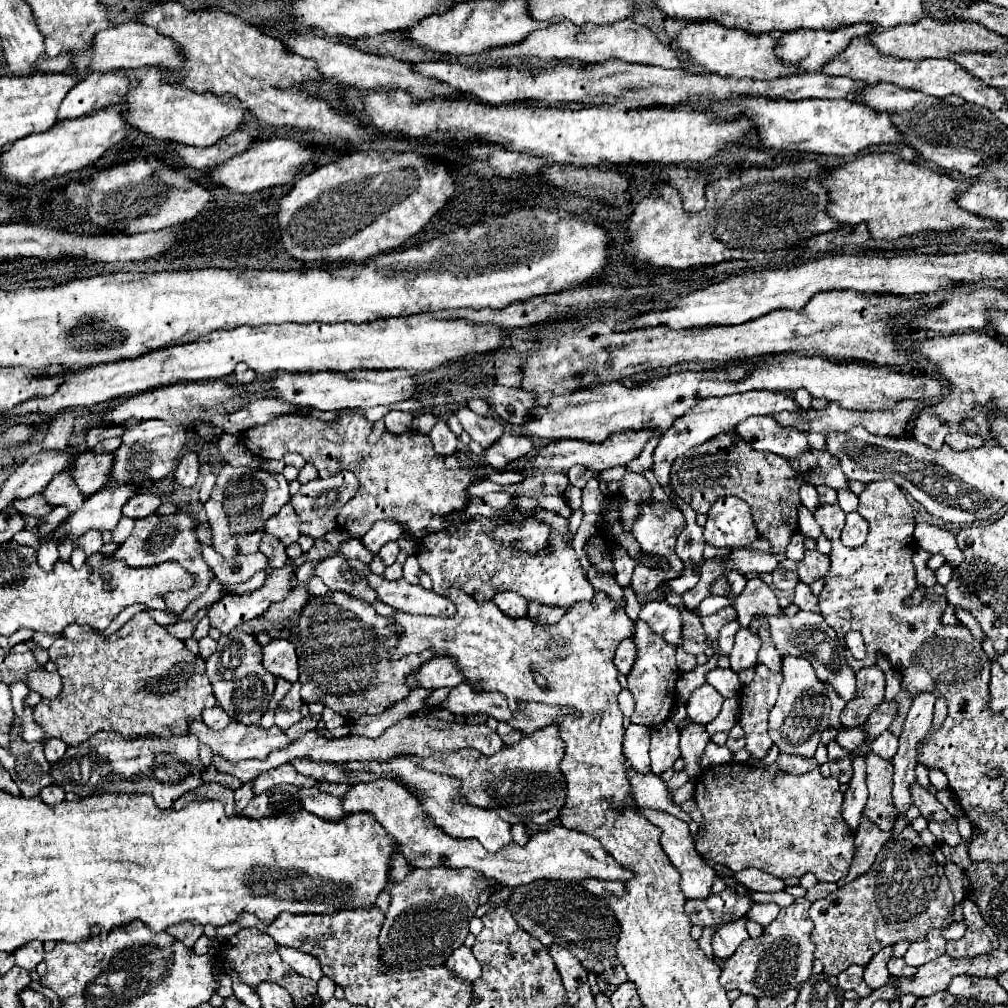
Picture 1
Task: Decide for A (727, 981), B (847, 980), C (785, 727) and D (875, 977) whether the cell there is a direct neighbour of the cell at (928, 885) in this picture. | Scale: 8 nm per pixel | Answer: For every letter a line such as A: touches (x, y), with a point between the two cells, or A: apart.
A: touches (812, 930)
B: touches (848, 966)
C: apart
D: touches (875, 954)

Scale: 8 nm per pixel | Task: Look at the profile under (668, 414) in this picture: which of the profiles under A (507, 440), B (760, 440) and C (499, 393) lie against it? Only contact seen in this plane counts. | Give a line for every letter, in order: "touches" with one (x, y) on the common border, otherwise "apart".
A: touches (521, 433)
B: apart
C: touches (523, 417)

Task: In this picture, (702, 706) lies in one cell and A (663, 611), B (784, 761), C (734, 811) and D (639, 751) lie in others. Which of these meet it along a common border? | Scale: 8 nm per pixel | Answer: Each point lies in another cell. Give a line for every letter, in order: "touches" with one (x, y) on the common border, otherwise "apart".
A: apart
B: apart
C: apart
D: apart

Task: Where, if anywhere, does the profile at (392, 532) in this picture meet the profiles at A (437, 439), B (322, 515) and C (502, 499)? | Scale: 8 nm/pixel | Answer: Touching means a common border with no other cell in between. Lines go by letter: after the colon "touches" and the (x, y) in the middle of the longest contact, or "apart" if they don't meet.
A: apart
B: apart
C: apart

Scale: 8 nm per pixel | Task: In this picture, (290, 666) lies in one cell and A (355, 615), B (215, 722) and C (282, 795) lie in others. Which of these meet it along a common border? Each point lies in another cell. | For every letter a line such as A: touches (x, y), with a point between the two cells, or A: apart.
A: touches (297, 661)
B: apart
C: apart

